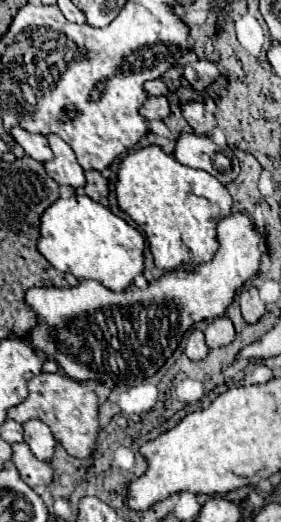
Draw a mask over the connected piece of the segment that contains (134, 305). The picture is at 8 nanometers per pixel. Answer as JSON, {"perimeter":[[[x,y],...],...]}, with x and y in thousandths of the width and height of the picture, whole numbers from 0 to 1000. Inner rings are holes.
{"perimeter":[[[826,408],[776,427],[776,481],[733,508],[705,508],[683,519],[605,519],[527,550],[456,550],[434,561],[391,557],[349,538],[285,538],[270,550],[114,550],[85,561],[85,580],[142,611],[78,649],[114,672],[157,676],[171,692],[192,692],[221,715],[263,730],[349,730],[384,741],[477,738],[541,722],[626,672],[655,638],[705,615],[754,615],[790,607],[840,557],[925,515],[925,466],[932,450],[904,439],[897,423],[861,408]]]}

